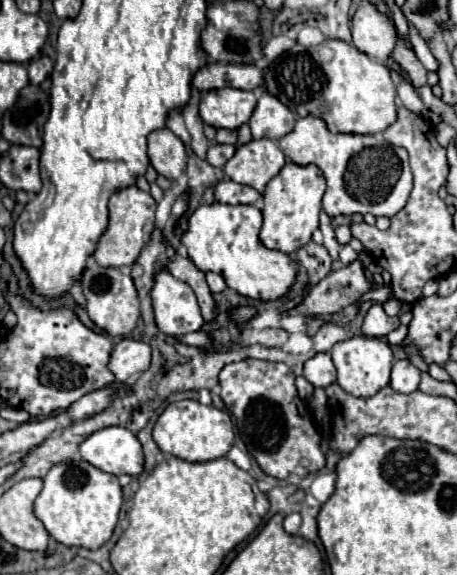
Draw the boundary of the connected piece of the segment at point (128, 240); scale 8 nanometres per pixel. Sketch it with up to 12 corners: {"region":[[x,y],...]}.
{"region":[[136,185],[110,197],[92,257],[130,267],[154,229],[156,201]]}

